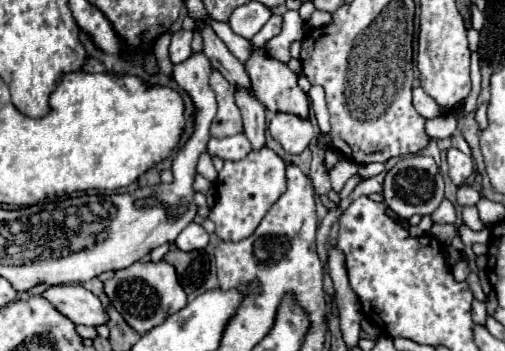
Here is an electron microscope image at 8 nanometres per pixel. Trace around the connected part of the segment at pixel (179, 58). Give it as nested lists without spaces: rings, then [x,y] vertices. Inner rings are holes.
[[[178,30],[172,34],[172,42],[170,42],[170,60],[172,64],[184,62],[190,54],[192,54],[192,30]]]

